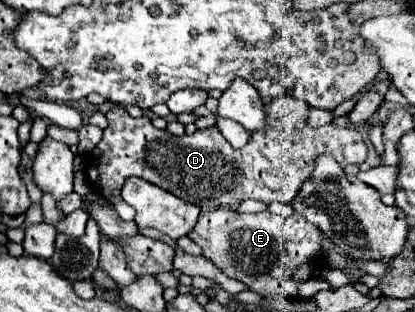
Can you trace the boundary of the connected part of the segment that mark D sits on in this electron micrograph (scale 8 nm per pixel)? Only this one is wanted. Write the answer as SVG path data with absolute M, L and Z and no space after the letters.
M291 96L289 98L273 98L271 104L265 104L265 128L257 130L251 136L251 140L243 148L237 150L223 138L223 134L219 132L217 126L197 130L195 134L173 136L167 130L155 128L151 124L149 116L131 118L123 108L115 106L107 112L109 128L105 130L103 140L95 146L95 150L91 150L85 172L87 172L87 178L91 180L91 184L101 188L103 196L109 200L109 206L113 206L111 204L111 190L121 188L129 176L139 176L151 184L157 184L163 190L179 196L181 200L191 202L191 204L205 208L205 210L213 210L213 208L219 208L223 204L229 208L235 208L237 204L241 204L247 198L255 198L255 200L261 200L265 204L291 202L295 198L295 194L299 192L301 184L311 176L315 156L329 154L343 168L347 164L363 164L367 158L367 144L363 142L363 136L359 134L359 130L335 126L335 124L327 124L323 128L313 130L307 126L307 120L305 120L307 112L309 112L309 104L303 100L295 100Z

